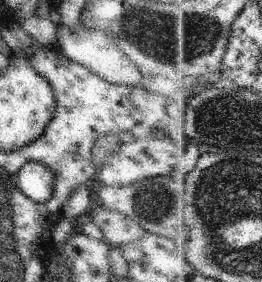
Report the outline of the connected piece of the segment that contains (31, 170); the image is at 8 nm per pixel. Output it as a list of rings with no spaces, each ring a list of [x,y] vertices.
[[[28,162],[17,172],[17,186],[36,203],[45,203],[52,196],[54,175],[40,162]]]

